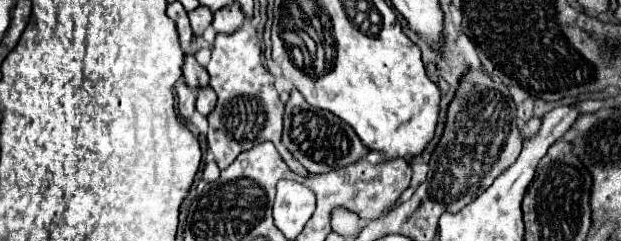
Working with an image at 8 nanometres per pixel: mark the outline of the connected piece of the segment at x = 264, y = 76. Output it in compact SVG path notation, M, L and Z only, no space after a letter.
M244 18L244 24L234 34L216 34L212 46L212 58L206 66L210 74L210 86L216 90L218 100L216 108L208 114L208 148L214 154L214 160L220 170L230 166L238 154L250 150L258 142L272 142L288 168L300 176L313 176L282 144L282 118L284 104L278 98L274 88L274 76L262 64L262 48L256 36L256 26L252 18Z

